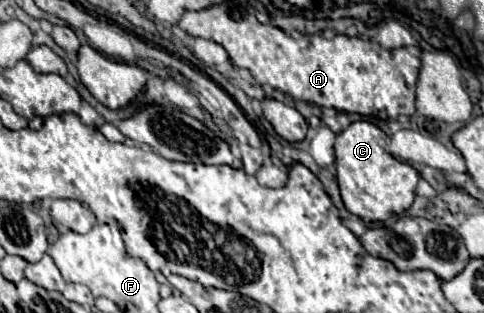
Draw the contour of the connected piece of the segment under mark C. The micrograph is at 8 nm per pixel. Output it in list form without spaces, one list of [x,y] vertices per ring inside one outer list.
[[[367,120],[349,124],[335,138],[335,166],[341,198],[345,208],[363,222],[385,222],[393,214],[403,214],[415,198],[419,172],[411,164],[393,158],[387,146],[389,136]]]

